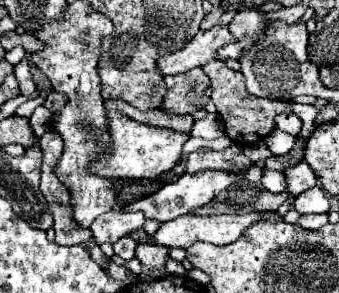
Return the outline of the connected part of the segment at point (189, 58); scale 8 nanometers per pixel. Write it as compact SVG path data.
M213 26L211 30L199 30L197 36L183 48L159 60L159 70L163 74L187 72L195 66L203 66L209 60L217 58L217 50L235 42L235 36L229 32L229 26Z

